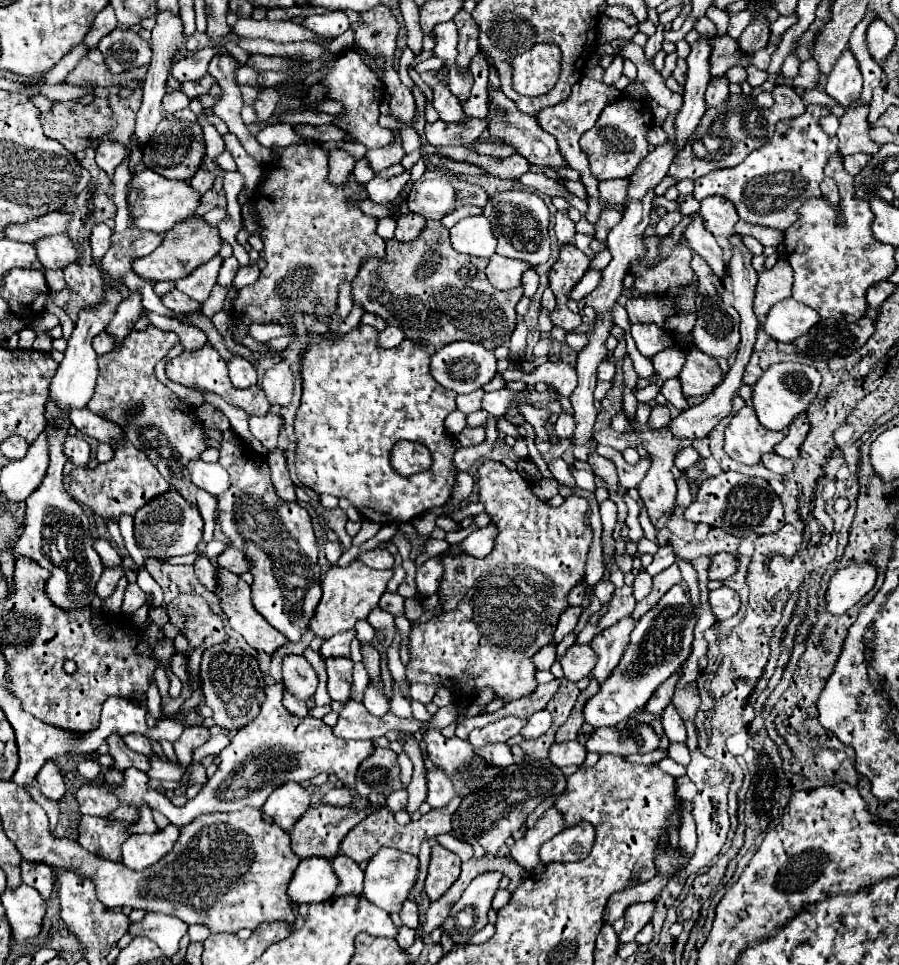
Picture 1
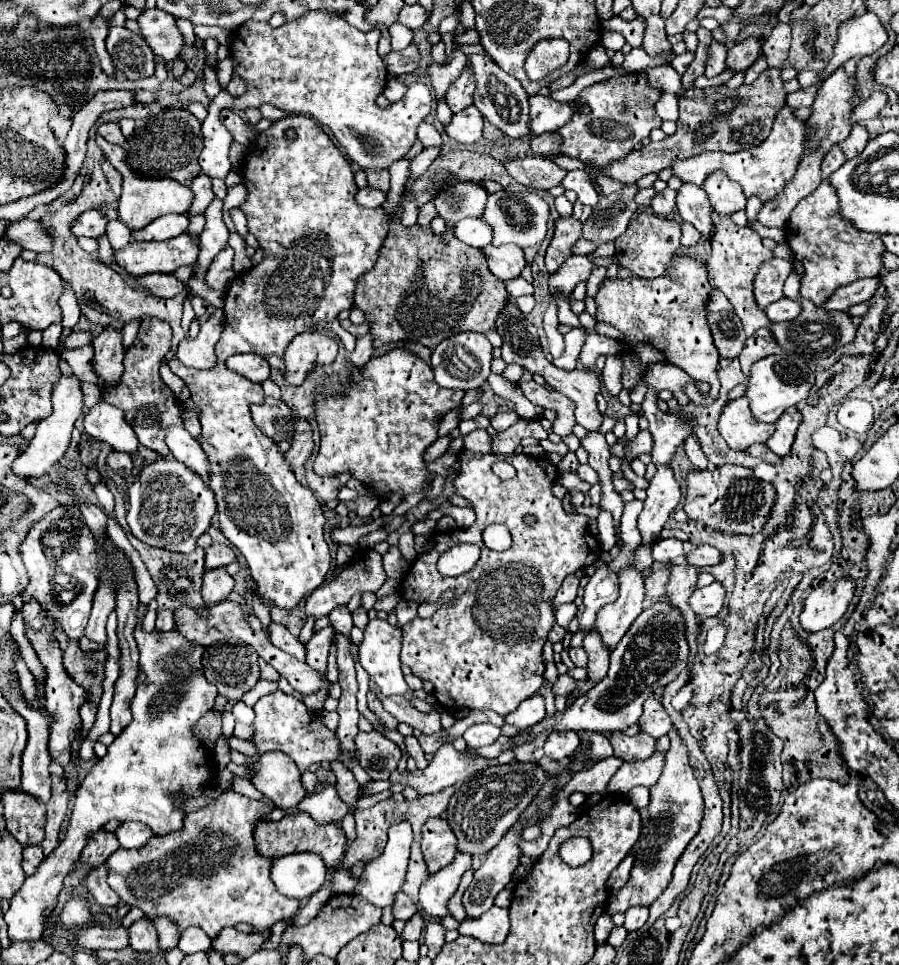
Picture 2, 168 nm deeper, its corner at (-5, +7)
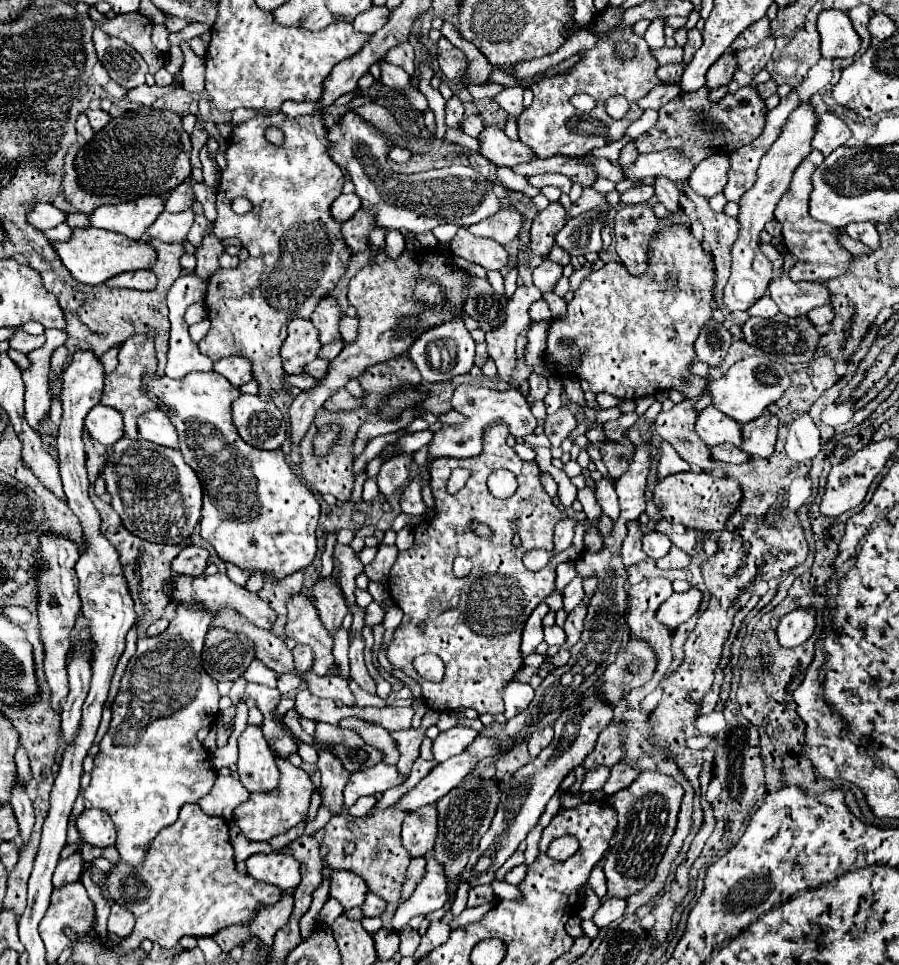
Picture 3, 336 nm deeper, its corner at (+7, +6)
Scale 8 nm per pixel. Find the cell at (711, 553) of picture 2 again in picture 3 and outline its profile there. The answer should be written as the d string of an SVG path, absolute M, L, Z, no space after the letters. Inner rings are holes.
M673 546L673 548L669 550L669 554L667 554L665 558L659 558L655 564L657 564L661 570L685 568L685 566L689 566L689 564L691 564L691 558L689 558L683 550L679 550L677 546Z

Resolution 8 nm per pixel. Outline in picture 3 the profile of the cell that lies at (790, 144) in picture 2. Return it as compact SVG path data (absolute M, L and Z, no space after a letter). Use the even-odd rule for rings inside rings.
M663 150L663 152L651 152L651 154L639 154L635 164L629 168L623 168L623 176L627 180L645 178L645 176L667 176L673 182L683 182L693 172L693 164L679 154L677 150Z

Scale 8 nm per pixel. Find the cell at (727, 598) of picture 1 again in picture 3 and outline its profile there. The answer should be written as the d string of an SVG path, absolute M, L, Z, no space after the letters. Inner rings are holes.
M691 588L683 594L671 594L671 598L667 598L659 606L655 618L663 626L675 628L675 626L687 622L699 610L699 604L701 604L701 592L697 588Z

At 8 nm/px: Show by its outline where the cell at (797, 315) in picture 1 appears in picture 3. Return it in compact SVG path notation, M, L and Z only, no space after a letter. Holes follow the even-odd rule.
M765 294L763 298L759 298L749 310L747 310L751 316L759 316L759 318L773 318L779 308L775 306L775 302L769 298L769 294Z

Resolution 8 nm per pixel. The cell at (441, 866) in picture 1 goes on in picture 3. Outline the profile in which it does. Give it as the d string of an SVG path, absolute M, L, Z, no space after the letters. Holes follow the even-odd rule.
M421 806L409 812L403 820L401 840L409 856L425 856L433 850L437 836L437 810L435 806Z

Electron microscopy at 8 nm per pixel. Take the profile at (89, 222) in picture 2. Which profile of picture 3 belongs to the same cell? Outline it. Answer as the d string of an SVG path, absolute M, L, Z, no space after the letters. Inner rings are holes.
M35 204L29 212L27 212L27 222L37 228L37 230L47 230L47 228L55 228L57 224L65 222L65 212L57 210L51 204Z

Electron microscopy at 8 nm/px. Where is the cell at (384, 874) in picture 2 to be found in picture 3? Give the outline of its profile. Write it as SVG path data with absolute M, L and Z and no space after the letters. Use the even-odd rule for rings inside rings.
M329 872L329 896L335 898L343 908L355 908L363 904L367 886L363 878L353 872Z

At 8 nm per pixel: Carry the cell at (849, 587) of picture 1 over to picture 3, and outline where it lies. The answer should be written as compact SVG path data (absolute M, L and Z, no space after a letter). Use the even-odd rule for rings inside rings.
M797 608L789 612L777 626L777 640L783 648L801 646L815 630L815 610L813 608Z

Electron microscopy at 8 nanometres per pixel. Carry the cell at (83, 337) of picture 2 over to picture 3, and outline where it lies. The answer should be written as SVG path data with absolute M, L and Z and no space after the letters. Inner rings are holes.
M23 330L15 332L9 338L9 346L13 350L17 350L17 352L23 352L23 354L29 354L31 350L35 350L35 348L39 348L43 344L45 344L45 336L31 336L31 334L23 332Z

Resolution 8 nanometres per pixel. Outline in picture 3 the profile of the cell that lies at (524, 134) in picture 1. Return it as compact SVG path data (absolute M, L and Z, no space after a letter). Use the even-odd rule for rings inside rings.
M445 36L439 38L439 54L437 54L437 60L439 60L439 66L445 74L445 78L453 84L459 84L459 86L467 86L467 82L463 82L463 76L465 76L465 68L467 68L467 58L465 54L455 48Z

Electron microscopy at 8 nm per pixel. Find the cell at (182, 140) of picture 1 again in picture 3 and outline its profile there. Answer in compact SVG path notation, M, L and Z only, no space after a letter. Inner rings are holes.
M139 108L135 112L127 112L125 116L111 118L111 122L97 132L85 148L77 148L77 156L73 164L67 164L65 174L61 178L61 192L65 200L75 206L75 210L83 214L91 214L101 204L115 202L133 202L141 196L151 194L167 194L171 188L185 182L191 176L191 136L183 130L179 114L171 110L155 110L155 108Z

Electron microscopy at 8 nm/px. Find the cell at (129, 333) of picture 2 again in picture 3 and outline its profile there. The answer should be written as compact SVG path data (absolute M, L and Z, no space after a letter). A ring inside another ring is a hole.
M115 346L115 348L107 350L107 352L101 356L101 364L103 364L103 368L105 368L107 374L117 366L117 350L119 350L119 348Z

